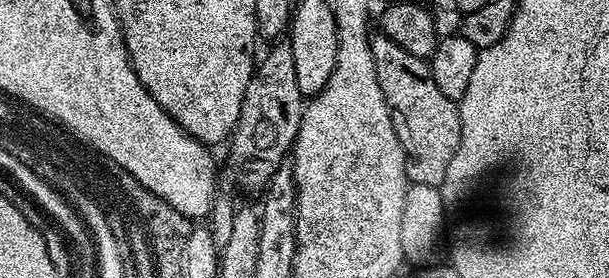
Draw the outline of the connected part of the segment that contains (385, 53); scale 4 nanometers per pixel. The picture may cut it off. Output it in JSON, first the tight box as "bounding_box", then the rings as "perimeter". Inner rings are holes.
{"bounding_box":[370,32,462,187],"perimeter":[[[381,32],[375,33],[370,39],[370,51],[372,64],[376,64],[376,80],[380,80],[380,92],[384,92],[390,105],[396,136],[406,153],[407,183],[441,187],[462,139],[458,103],[440,92],[436,80],[432,80],[429,61],[404,52],[396,40],[386,38]]]}

